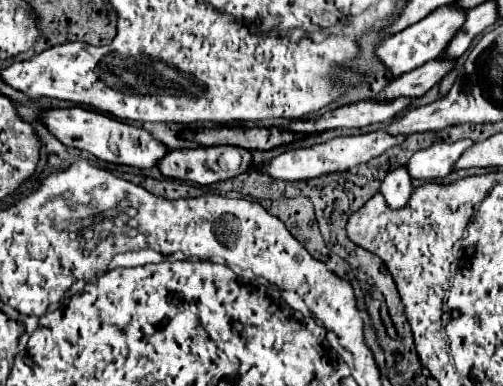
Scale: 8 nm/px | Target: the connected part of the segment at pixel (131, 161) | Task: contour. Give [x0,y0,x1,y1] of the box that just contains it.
[42,107,170,169]

